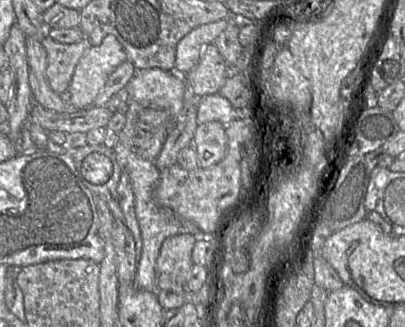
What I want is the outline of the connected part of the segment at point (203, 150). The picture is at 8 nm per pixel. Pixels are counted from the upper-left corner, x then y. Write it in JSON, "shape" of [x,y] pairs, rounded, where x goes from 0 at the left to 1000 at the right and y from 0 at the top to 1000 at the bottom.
{"shape":[[[538,370],[491,379],[474,428],[489,511],[516,514],[548,492],[560,465],[556,385]]]}

